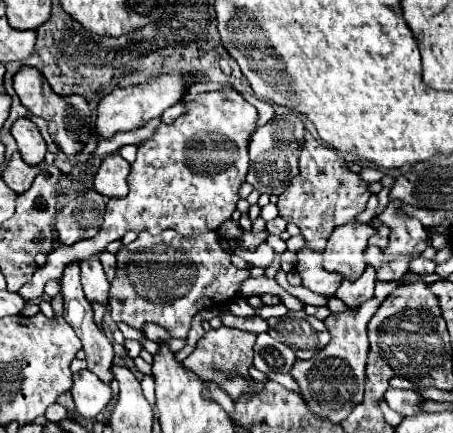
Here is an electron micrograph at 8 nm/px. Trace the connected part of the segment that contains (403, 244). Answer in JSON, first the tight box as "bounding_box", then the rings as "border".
{"bounding_box":[377,202,431,260],"border":[[[401,202],[389,204],[377,218],[391,228],[389,246],[383,250],[389,260],[393,260],[397,254],[419,254],[431,246],[429,232],[425,232],[419,220],[409,218],[401,210]]]}

